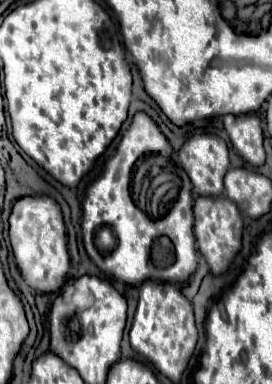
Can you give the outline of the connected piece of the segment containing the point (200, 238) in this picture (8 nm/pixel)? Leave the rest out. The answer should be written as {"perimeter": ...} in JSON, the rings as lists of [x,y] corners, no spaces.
{"perimeter":[[[197,197],[195,199],[195,237],[197,249],[209,263],[213,275],[221,275],[227,271],[229,263],[233,261],[235,253],[241,249],[241,235],[243,235],[243,219],[239,209],[227,201],[227,197]]]}

